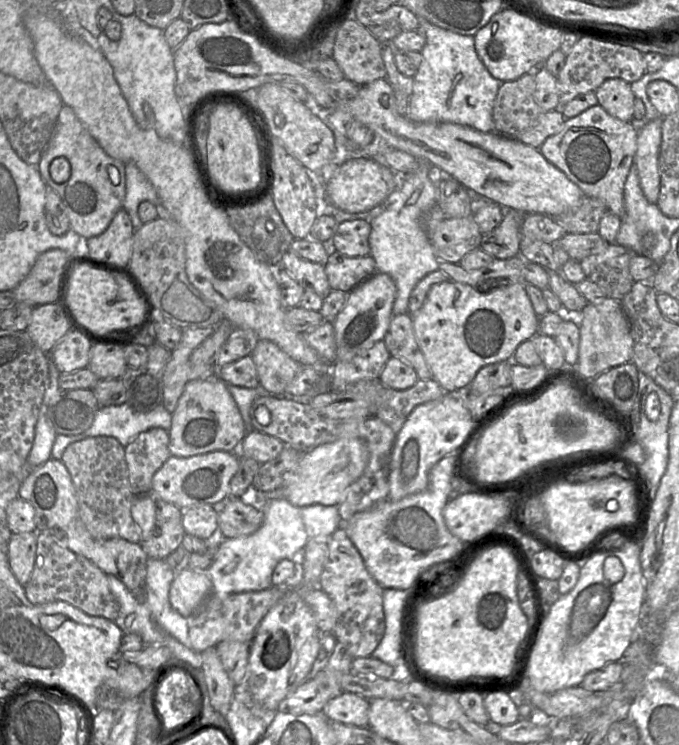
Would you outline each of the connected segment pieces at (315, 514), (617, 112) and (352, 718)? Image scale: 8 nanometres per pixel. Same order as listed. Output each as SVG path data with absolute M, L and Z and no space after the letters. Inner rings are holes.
M286 498L260 500L260 507L264 513L262 525L252 534L226 539L220 537L215 559L207 570L213 584L213 592L216 594L236 594L243 592L254 592L268 589L272 586L272 574L279 561L283 559L292 560L295 565L302 564L302 552L309 538L329 539L334 531L341 526L341 519L337 506L325 506L313 504L298 508L292 505Z
M608 79L596 91L600 105L611 116L631 124L635 95L631 84L622 79Z
M349 692L331 699L321 715L330 722L340 722L357 727L368 727L370 700Z

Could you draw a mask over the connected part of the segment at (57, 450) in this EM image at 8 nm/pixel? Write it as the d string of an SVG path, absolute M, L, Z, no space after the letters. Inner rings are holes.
M126 402L121 405L110 405L100 407L97 411L91 427L84 433L79 435L67 436L57 435L53 444L51 457L56 460L61 460L65 449L72 443L83 440L87 437L96 436L110 436L117 439L122 446L128 446L135 438L144 431L151 428L163 428L169 431L172 423L172 413L170 413L163 404L158 405L156 408L149 412L139 412L134 410Z

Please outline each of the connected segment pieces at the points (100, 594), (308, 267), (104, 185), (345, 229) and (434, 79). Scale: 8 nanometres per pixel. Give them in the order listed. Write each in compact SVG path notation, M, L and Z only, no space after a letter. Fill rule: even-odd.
M50 530L38 532L34 568L31 577L24 588L27 599L35 605L63 601L90 616L103 617L115 621L119 615L119 604L110 590L107 575L89 559L78 555L61 545Z
M287 251L282 257L280 268L286 269L305 289L312 289L321 297L326 297L332 290L321 263L305 260Z
M63 105L58 115L52 137L50 138L48 145L41 156L37 168L47 187L54 190L60 196L69 217L70 228L80 236L89 239L91 237L101 235L108 228L116 213L123 208L126 196L125 166L126 165L122 161L112 158L103 150L99 143L83 126L71 107ZM58 157L65 157L71 166L70 178L68 181L61 184L52 180L49 172L52 161ZM110 165L115 166L119 172L120 181L117 185L114 185L110 181L108 172L108 167Z
M365 220L346 221L337 225L332 237L337 252L350 257L364 257L370 254L370 222Z
M418 17L419 28L426 42L421 50L422 63L413 78L413 91L409 97L406 117L415 122L455 123L474 128L482 132L494 132L492 118L494 101L501 81L494 78L480 60L475 50L474 37L461 35L430 23Z

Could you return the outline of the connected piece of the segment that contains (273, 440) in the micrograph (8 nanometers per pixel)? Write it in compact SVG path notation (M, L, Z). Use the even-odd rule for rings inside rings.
M253 429L244 436L238 450L242 456L264 464L276 458L283 448L284 443L278 438Z

